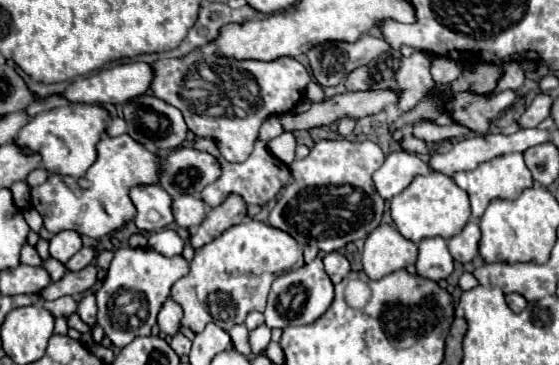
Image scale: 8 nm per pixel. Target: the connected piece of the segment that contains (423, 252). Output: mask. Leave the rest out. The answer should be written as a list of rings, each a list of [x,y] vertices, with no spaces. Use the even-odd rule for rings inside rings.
[[[439,236],[425,238],[417,244],[417,274],[429,280],[443,280],[453,272],[453,258],[447,252],[447,242]]]

